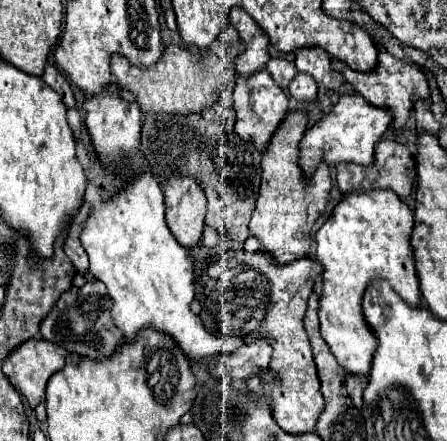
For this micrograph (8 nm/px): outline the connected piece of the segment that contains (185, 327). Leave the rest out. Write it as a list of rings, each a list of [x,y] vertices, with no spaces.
[[[150,174],[124,186],[122,192],[90,214],[80,240],[90,256],[92,274],[106,284],[114,300],[112,318],[128,342],[134,342],[140,330],[154,328],[174,338],[188,360],[202,362],[210,370],[218,364],[220,354],[232,354],[244,346],[242,338],[214,336],[204,328],[202,318],[190,310],[194,300],[194,258],[168,230],[164,194]]]

